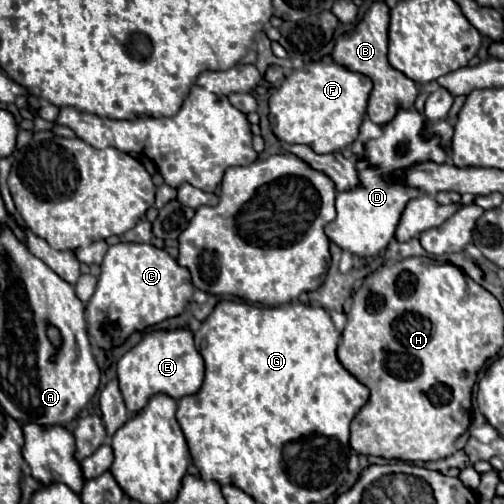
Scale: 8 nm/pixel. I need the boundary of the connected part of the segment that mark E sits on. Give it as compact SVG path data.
M170 328L170 330L154 330L146 334L134 348L130 348L118 360L118 382L124 396L124 402L130 412L138 412L150 400L152 394L164 392L174 400L182 396L196 394L204 380L204 358L194 344L194 336L190 328Z

